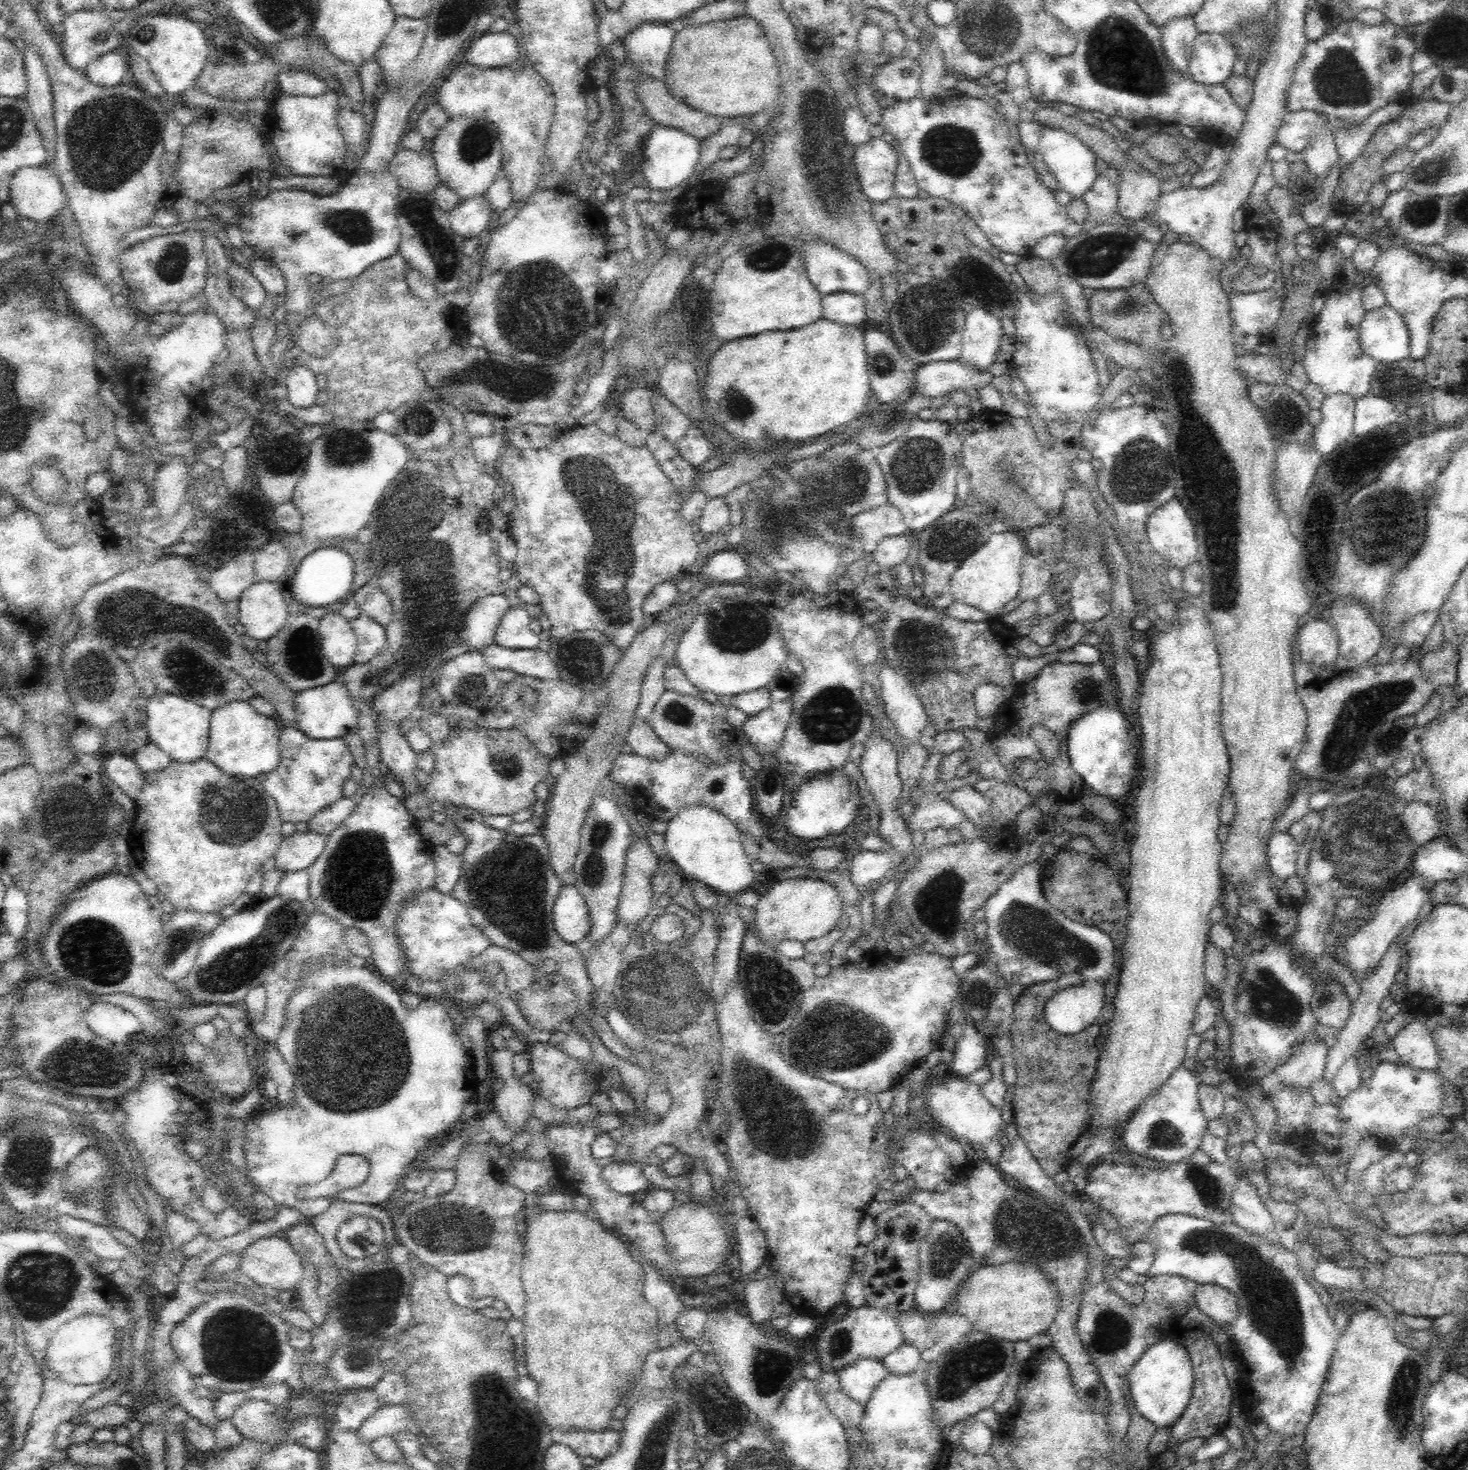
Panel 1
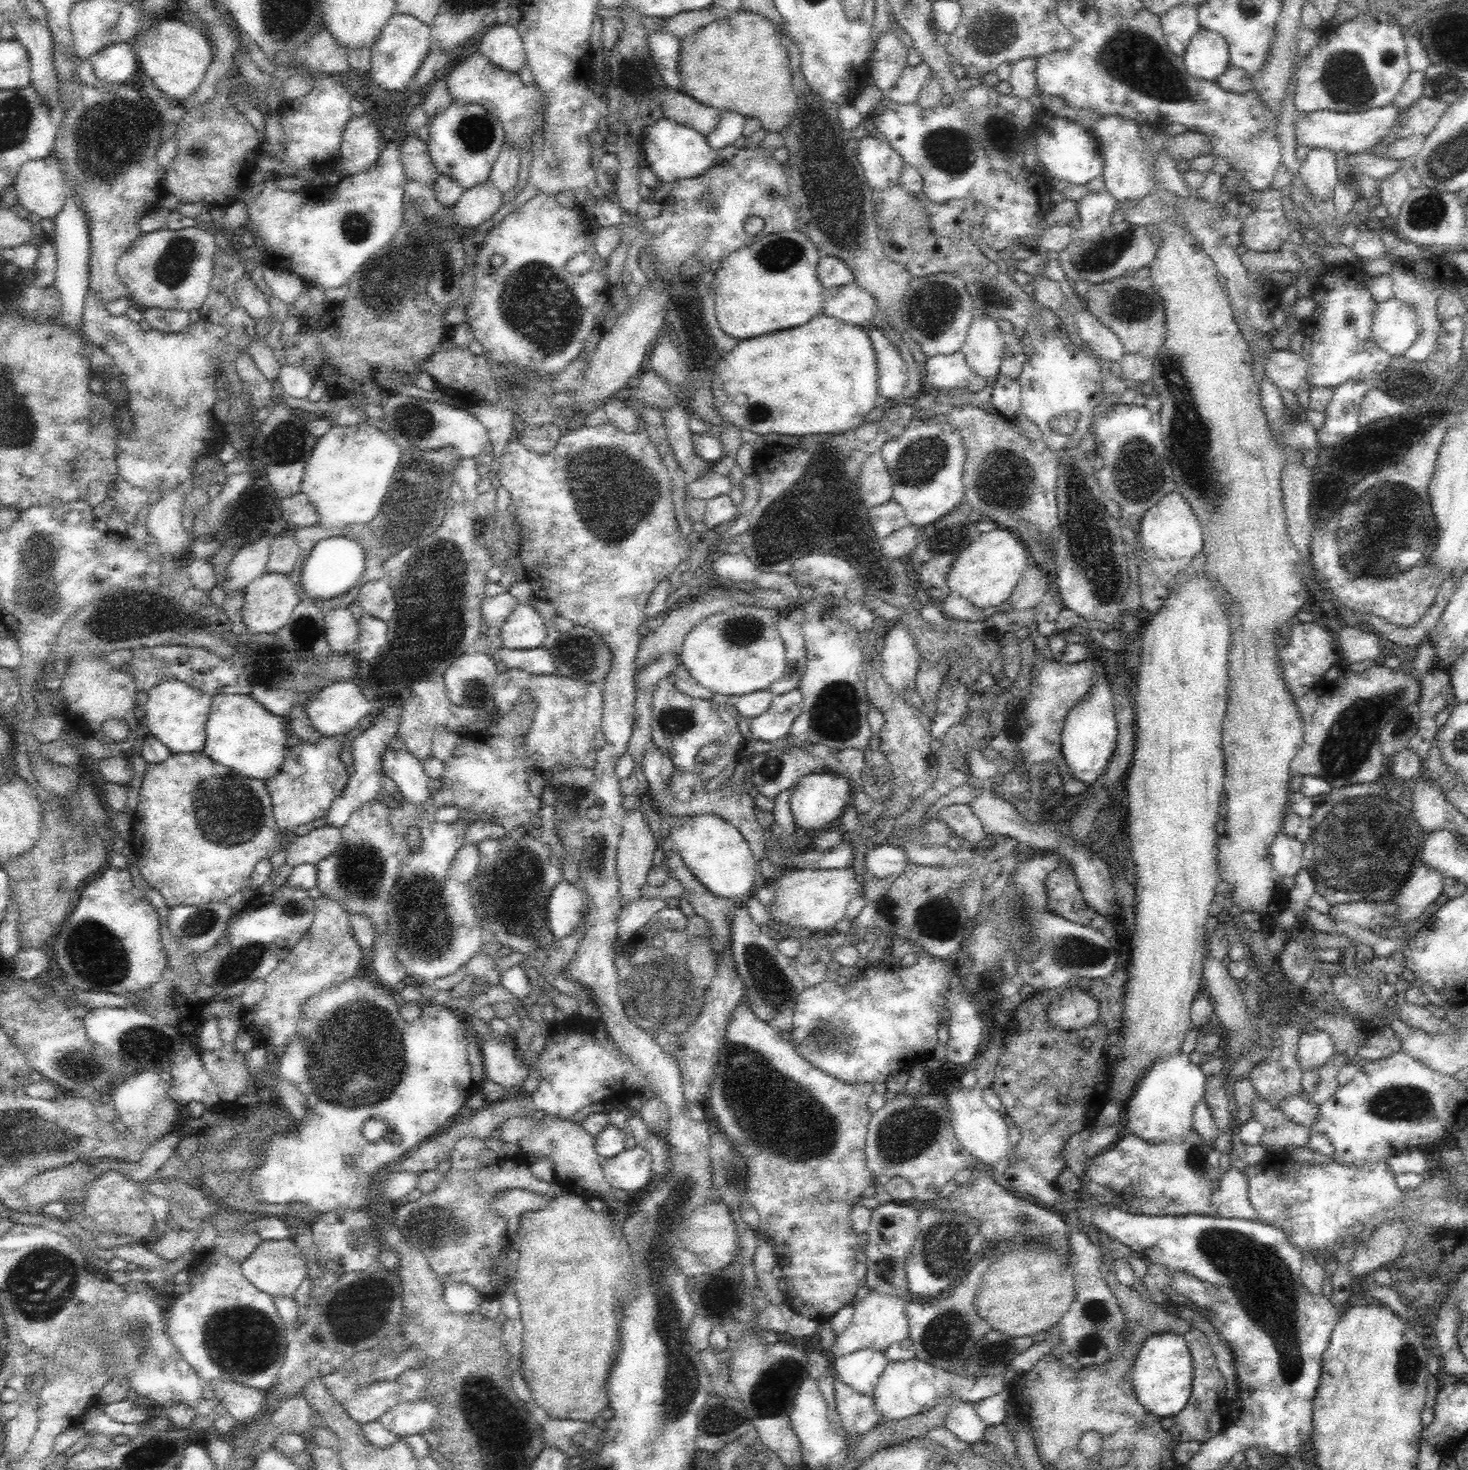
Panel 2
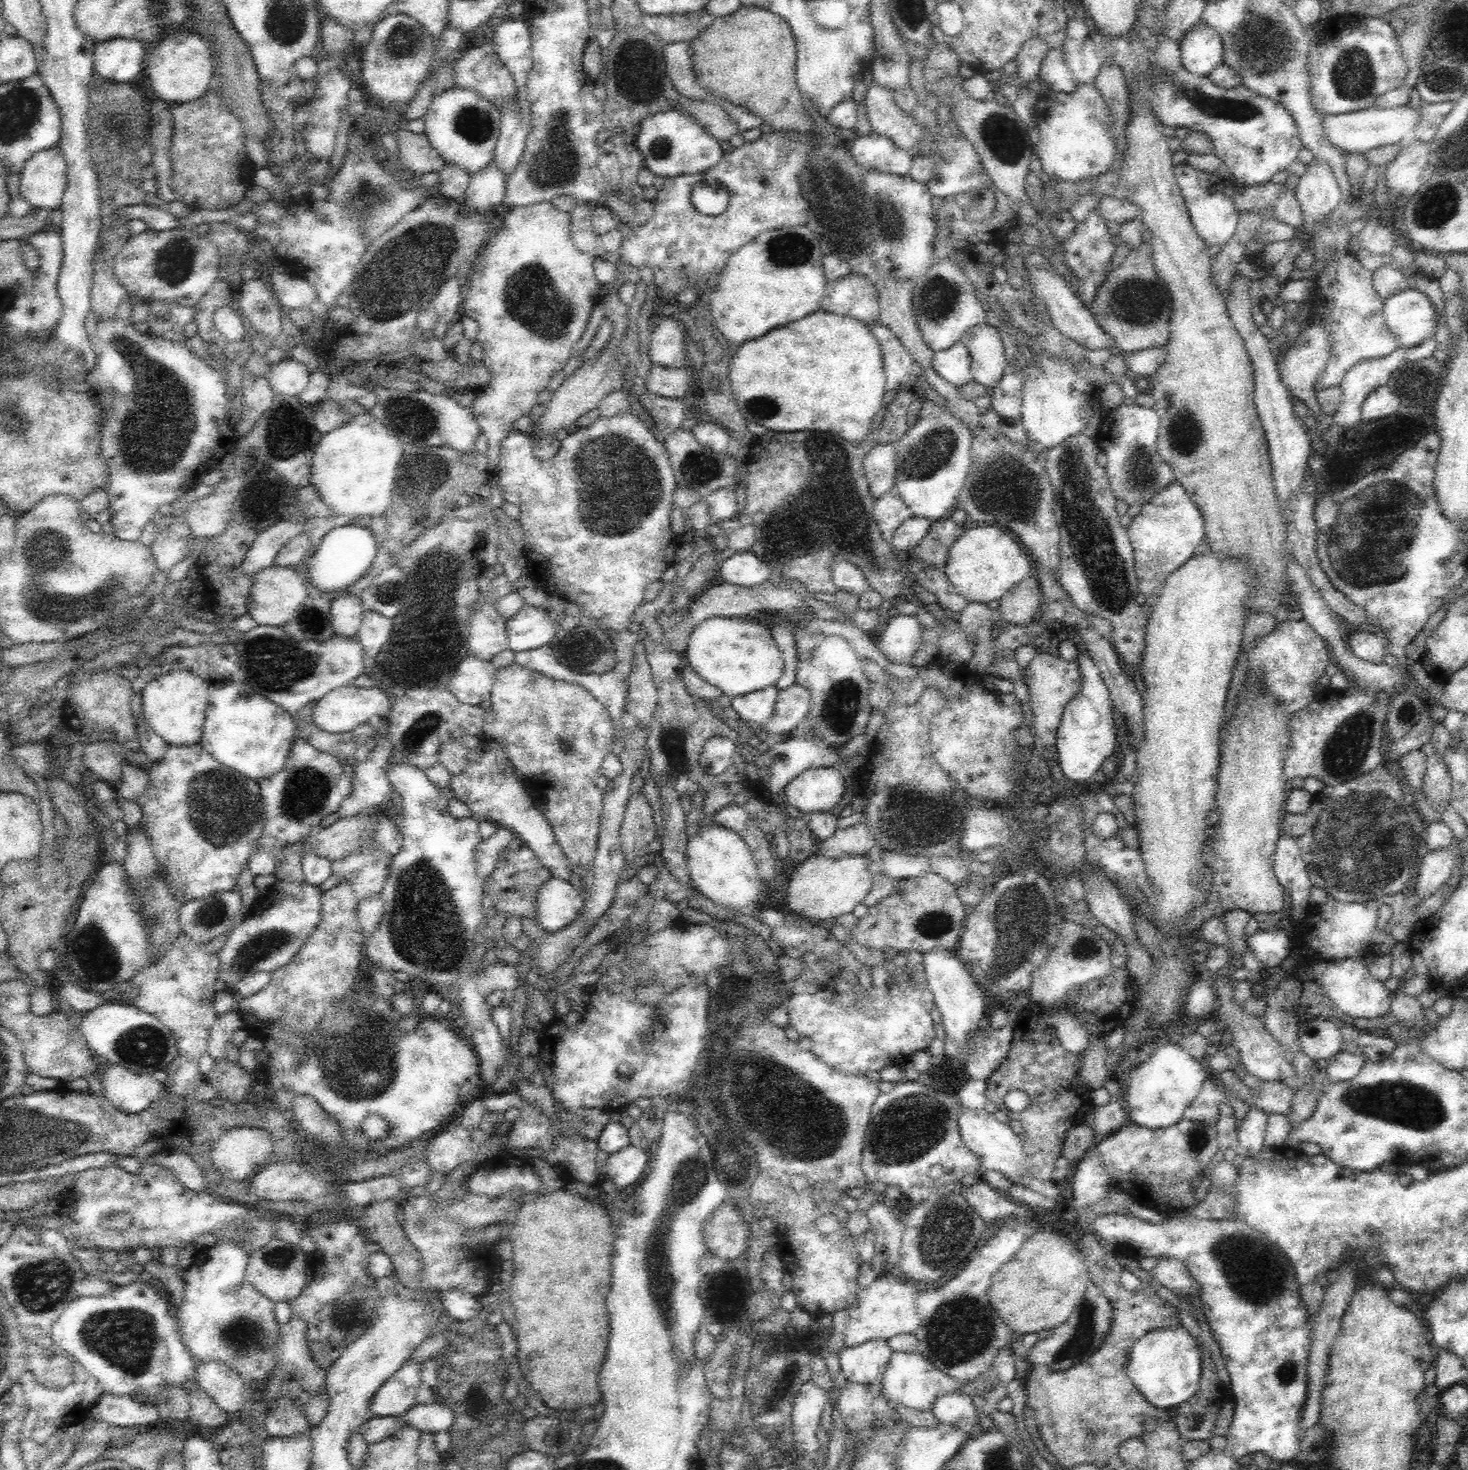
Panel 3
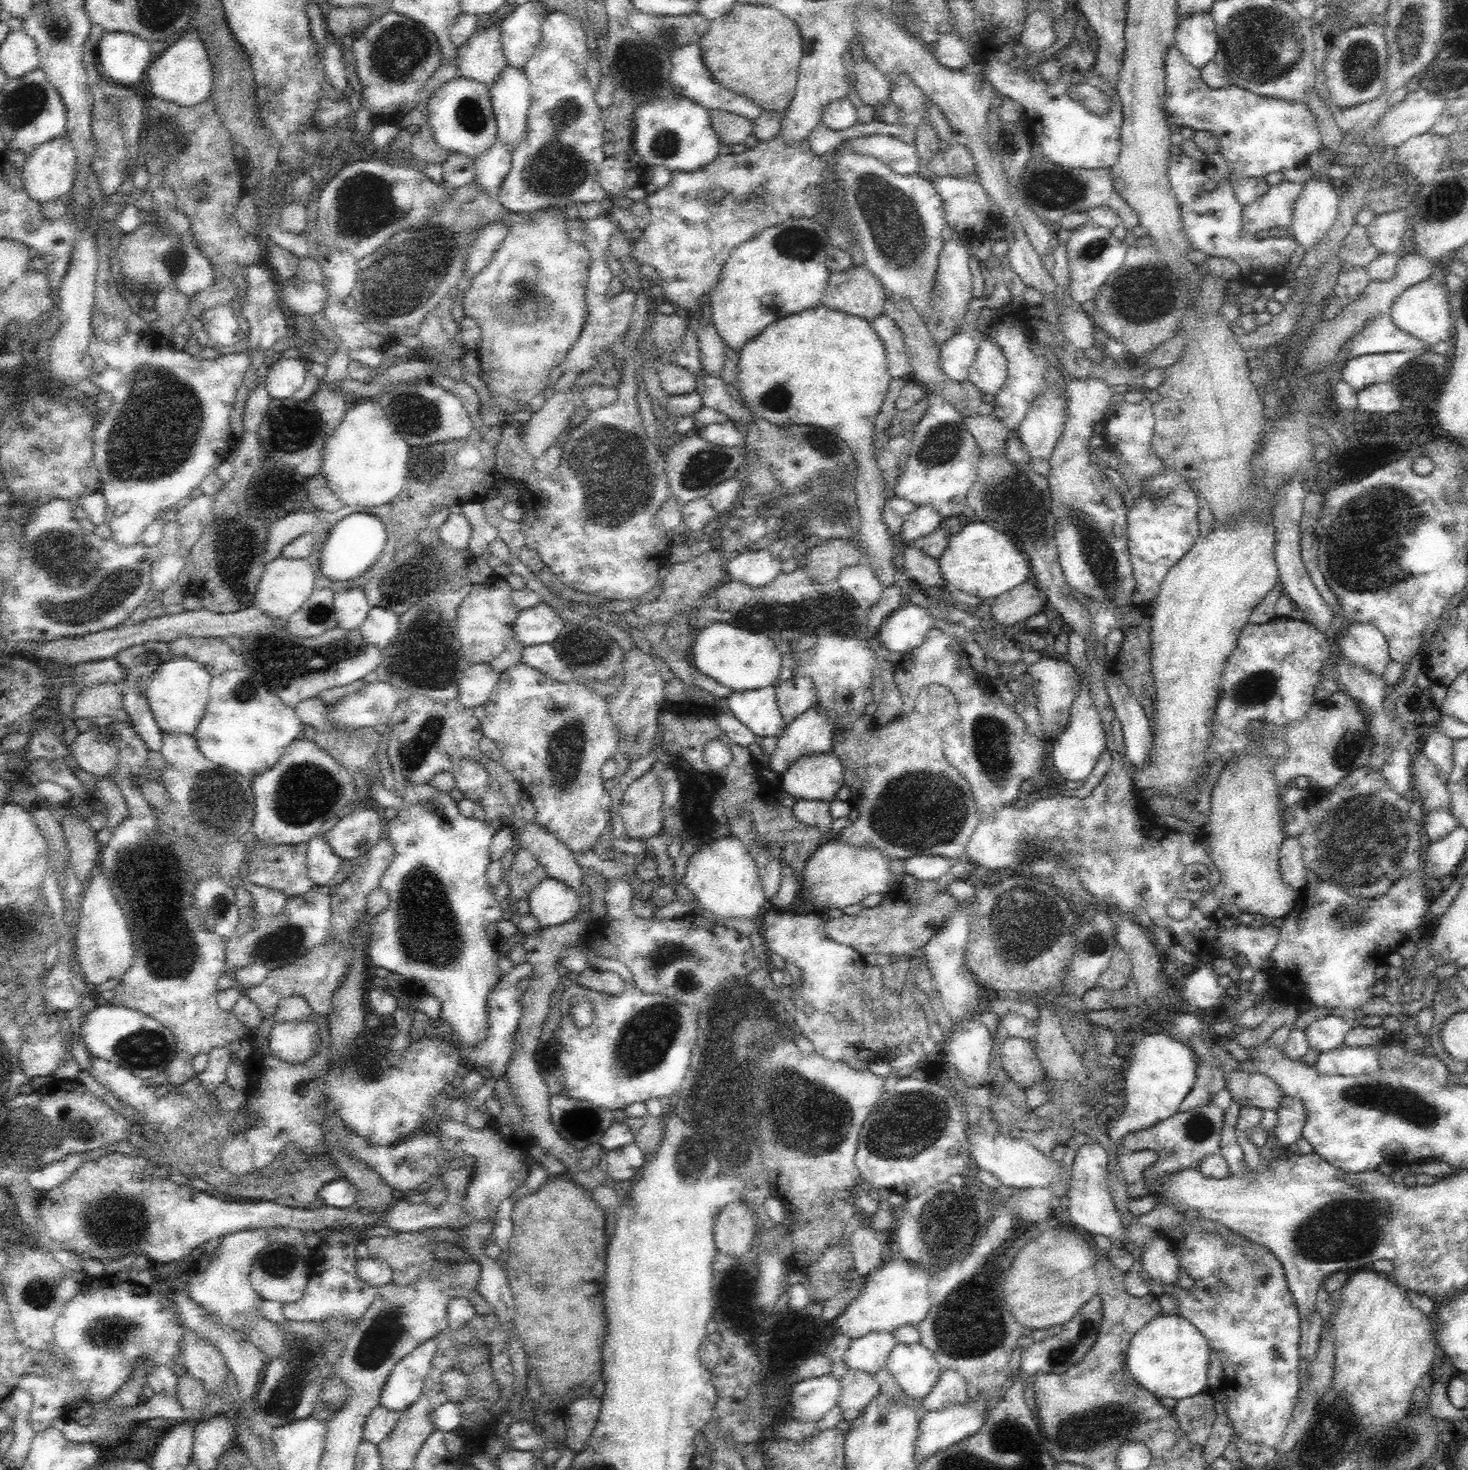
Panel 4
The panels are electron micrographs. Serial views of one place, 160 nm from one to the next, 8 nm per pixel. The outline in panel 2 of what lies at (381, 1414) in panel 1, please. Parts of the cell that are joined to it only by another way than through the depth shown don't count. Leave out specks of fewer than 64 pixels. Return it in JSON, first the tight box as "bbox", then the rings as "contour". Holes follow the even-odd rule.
{"bbox":[379,1398,437,1438],"contour":[[[419,1398],[398,1403],[379,1419],[384,1428],[400,1438],[431,1430],[437,1416],[433,1402]]]}

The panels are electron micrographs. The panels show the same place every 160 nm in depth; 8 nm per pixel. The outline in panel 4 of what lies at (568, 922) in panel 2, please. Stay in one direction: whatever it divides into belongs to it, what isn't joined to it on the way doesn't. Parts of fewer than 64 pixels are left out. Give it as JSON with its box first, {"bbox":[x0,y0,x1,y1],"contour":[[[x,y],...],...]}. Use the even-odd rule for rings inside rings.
{"bbox":[530,877,581,927],"contour":[[[549,877],[530,892],[530,914],[540,922],[541,927],[564,924],[578,916],[581,898],[564,882]]]}

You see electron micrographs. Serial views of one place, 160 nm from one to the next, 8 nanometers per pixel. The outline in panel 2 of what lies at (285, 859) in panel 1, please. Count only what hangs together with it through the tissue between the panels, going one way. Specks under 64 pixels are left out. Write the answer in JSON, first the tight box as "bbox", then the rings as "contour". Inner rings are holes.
{"bbox":[285,825,342,868],"contour":[[[324,825],[304,835],[296,835],[285,845],[286,864],[294,868],[302,863],[318,864],[338,848],[342,833],[338,827]]]}

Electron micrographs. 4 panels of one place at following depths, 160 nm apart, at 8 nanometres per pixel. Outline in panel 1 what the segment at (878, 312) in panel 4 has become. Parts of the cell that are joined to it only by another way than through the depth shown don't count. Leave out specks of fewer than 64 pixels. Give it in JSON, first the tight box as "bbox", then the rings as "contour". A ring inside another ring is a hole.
{"bbox":[820,291,867,326],"contour":[[[838,291],[824,295],[821,303],[820,318],[824,320],[848,324],[848,326],[860,326],[864,322],[864,318],[867,318],[864,295]]]}

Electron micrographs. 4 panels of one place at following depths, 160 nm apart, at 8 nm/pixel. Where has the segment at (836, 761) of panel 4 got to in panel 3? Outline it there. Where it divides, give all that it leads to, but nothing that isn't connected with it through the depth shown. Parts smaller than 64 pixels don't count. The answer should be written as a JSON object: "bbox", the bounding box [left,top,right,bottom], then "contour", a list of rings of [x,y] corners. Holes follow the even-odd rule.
{"bbox":[782,767,846,815],"contour":[[[836,767],[808,768],[794,777],[782,791],[784,802],[798,815],[826,812],[846,792],[844,776]]]}

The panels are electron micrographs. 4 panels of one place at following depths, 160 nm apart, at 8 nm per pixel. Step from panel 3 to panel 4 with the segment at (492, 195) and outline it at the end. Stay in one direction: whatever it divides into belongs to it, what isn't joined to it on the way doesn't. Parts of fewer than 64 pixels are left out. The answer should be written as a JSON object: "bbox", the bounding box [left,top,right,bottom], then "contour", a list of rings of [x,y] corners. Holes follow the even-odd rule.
{"bbox":[474,139,512,192],"contour":[[[496,139],[494,144],[474,161],[474,181],[485,192],[499,191],[499,186],[504,182],[511,169],[512,151]]]}

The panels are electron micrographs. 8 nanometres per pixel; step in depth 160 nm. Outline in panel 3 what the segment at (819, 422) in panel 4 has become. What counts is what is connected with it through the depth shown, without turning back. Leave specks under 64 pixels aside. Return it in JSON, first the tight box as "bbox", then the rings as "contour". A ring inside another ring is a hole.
{"bbox":[728,309,887,442],"contour":[[[822,309],[773,328],[760,340],[756,338],[744,342],[728,366],[728,376],[734,399],[748,423],[778,433],[798,430],[838,432],[850,442],[858,442],[869,436],[873,428],[872,419],[882,408],[887,392],[880,343],[872,334],[870,325]]]}

